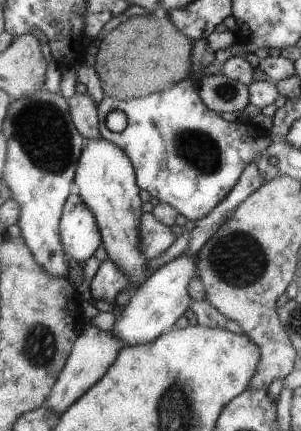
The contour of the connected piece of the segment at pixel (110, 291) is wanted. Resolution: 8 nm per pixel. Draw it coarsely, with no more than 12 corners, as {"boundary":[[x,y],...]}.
{"boundary":[[104,260],[90,280],[90,301],[113,303],[126,276]]}

